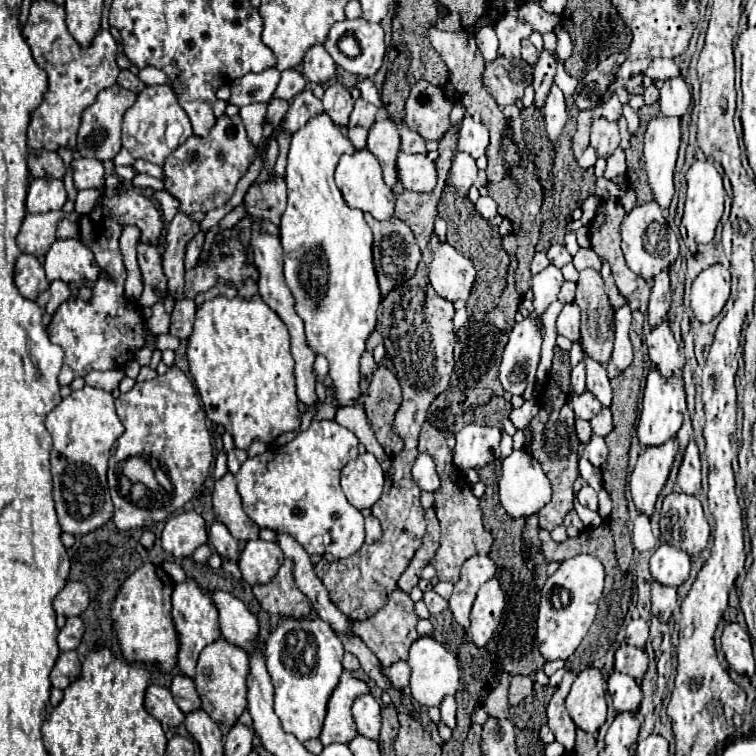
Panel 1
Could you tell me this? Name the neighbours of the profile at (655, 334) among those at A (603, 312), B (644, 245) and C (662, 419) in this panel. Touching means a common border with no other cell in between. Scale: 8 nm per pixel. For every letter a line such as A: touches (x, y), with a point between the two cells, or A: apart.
A: apart
B: apart
C: touches (664, 376)

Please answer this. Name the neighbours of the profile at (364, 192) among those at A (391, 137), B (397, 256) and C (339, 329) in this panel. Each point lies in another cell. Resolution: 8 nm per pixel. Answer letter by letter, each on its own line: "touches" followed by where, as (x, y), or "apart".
A: touches (381, 169)
B: touches (375, 218)
C: touches (339, 188)

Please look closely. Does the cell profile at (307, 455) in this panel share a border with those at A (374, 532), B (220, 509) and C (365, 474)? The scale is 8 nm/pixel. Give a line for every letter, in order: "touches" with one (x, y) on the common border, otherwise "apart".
A: touches (364, 530)
B: touches (242, 504)
C: touches (343, 490)

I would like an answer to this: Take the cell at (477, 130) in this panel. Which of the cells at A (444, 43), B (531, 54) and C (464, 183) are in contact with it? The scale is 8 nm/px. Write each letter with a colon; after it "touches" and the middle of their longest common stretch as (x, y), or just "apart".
A: touches (485, 127)
B: apart
C: touches (467, 153)

